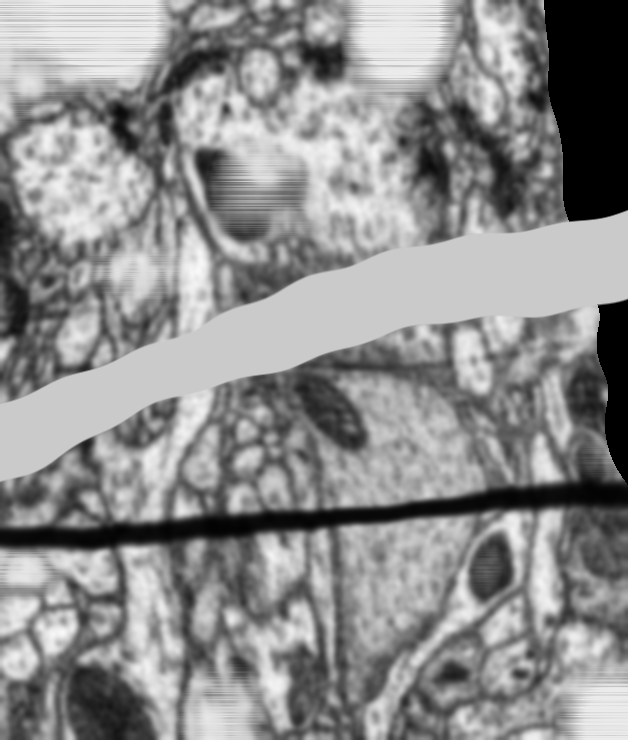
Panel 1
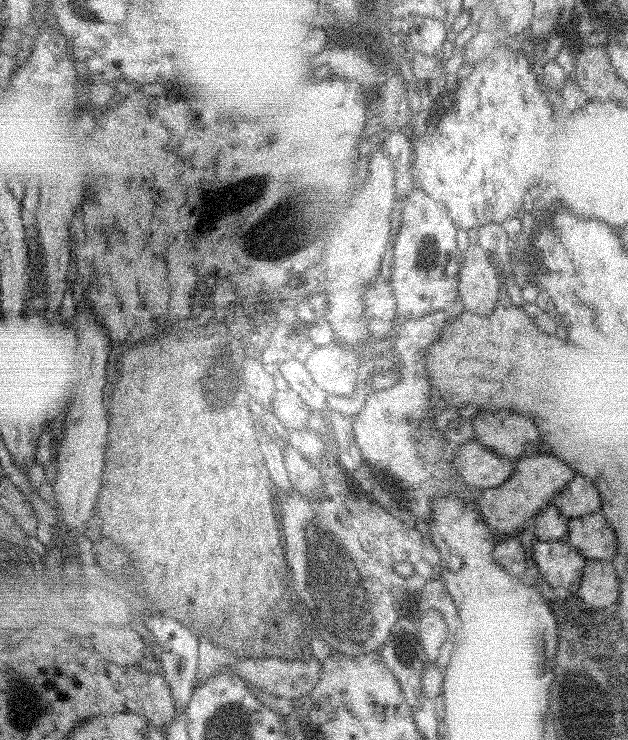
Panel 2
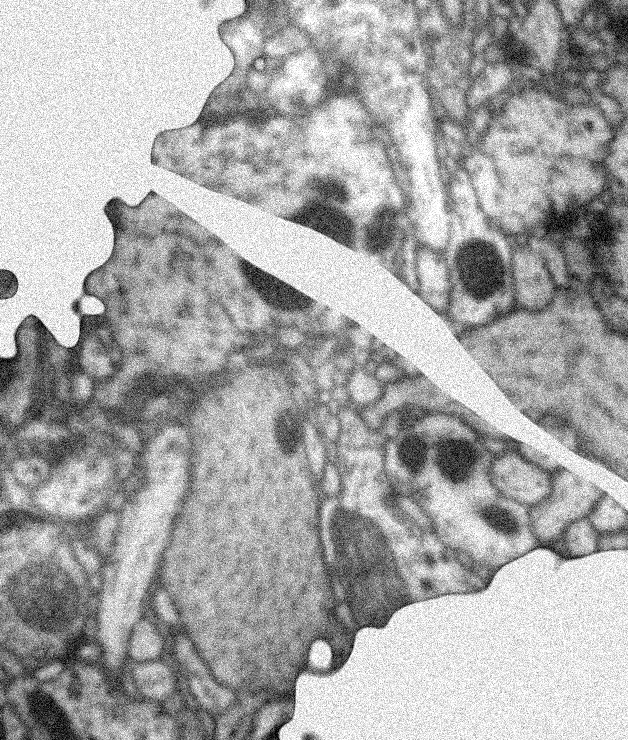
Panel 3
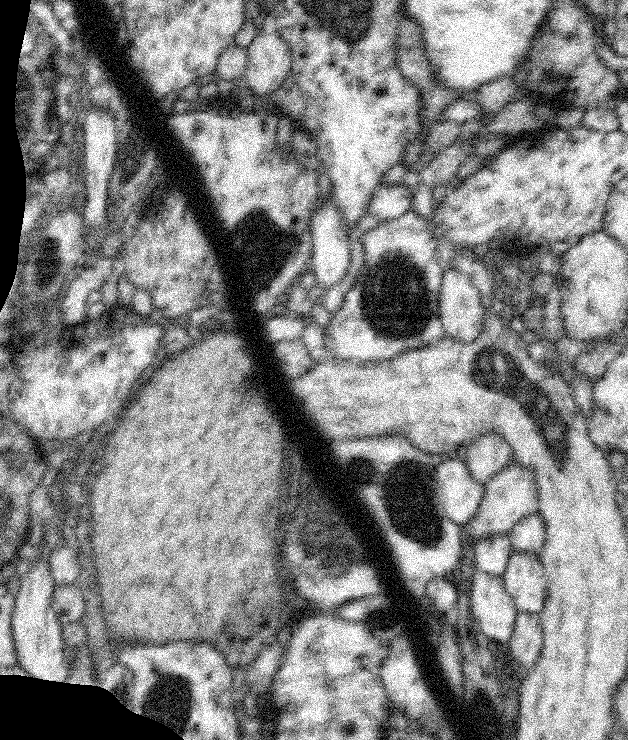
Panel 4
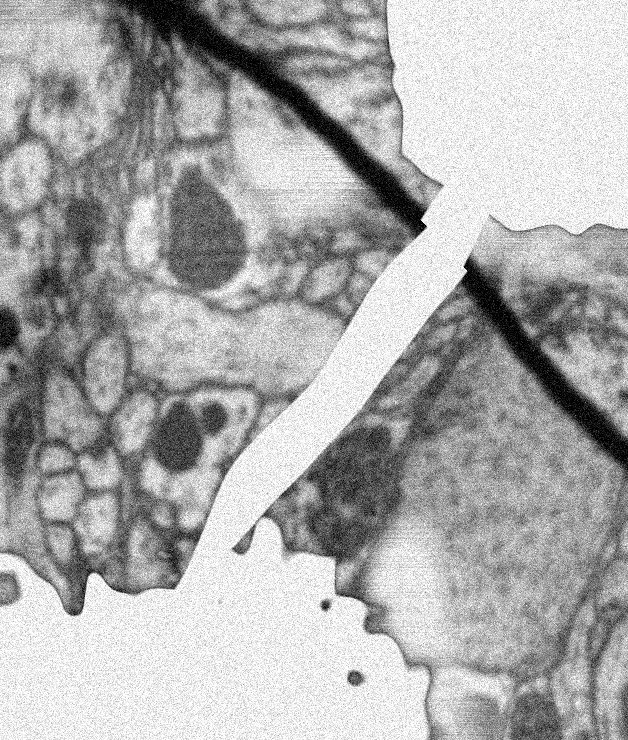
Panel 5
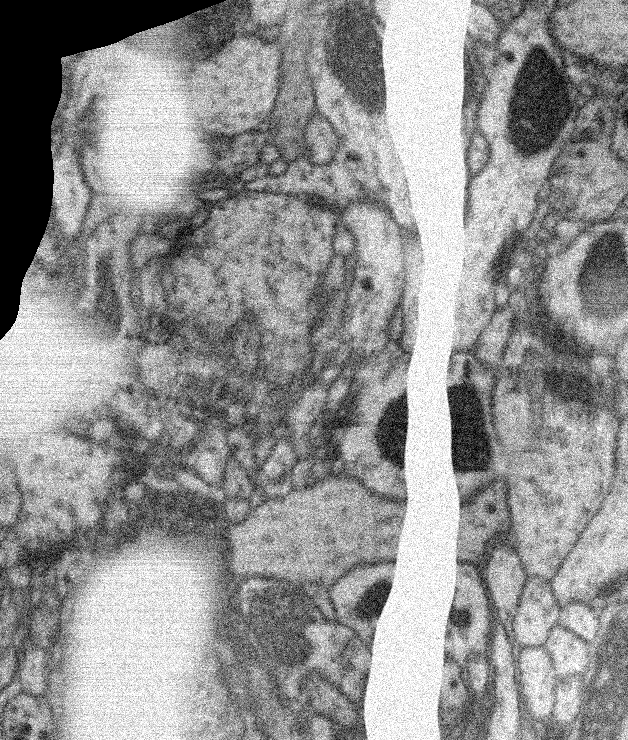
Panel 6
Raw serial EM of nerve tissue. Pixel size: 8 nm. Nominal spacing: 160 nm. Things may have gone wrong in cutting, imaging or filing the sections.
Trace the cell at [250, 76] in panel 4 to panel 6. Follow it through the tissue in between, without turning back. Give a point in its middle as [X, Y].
[320, 142]

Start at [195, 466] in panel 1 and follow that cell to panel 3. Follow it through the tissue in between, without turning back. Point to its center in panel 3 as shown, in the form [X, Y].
[365, 389]

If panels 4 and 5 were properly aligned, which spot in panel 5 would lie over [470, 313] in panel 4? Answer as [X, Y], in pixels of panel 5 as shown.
[125, 248]

